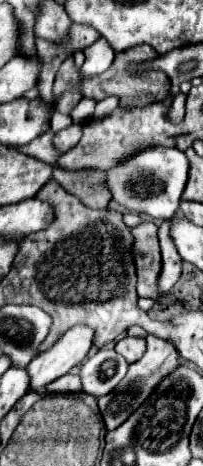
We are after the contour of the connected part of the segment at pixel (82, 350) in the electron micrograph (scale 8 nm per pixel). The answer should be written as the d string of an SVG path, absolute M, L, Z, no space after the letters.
M85 326L71 328L57 340L57 344L51 350L41 352L37 358L33 358L31 364L27 366L29 390L41 392L49 382L65 376L73 366L83 362L89 354L91 338L93 338L91 328Z

